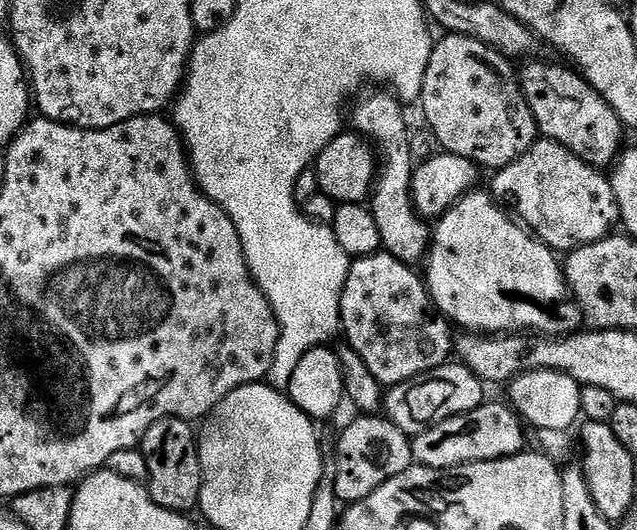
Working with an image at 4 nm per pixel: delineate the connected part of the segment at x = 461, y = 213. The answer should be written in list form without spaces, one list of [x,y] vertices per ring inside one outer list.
[[[471,191],[465,193],[452,208],[447,209],[441,217],[437,218],[436,224],[432,229],[430,247],[424,258],[426,273],[424,280],[426,289],[434,301],[434,308],[441,313],[451,326],[459,330],[469,331],[471,333],[481,333],[483,335],[522,335],[529,331],[534,335],[545,335],[547,337],[565,337],[572,333],[577,333],[583,328],[582,312],[577,301],[574,300],[574,294],[570,292],[570,285],[566,282],[564,265],[561,260],[556,258],[555,250],[549,249],[543,241],[539,241],[529,229],[523,227],[503,206],[494,200],[489,192]]]

